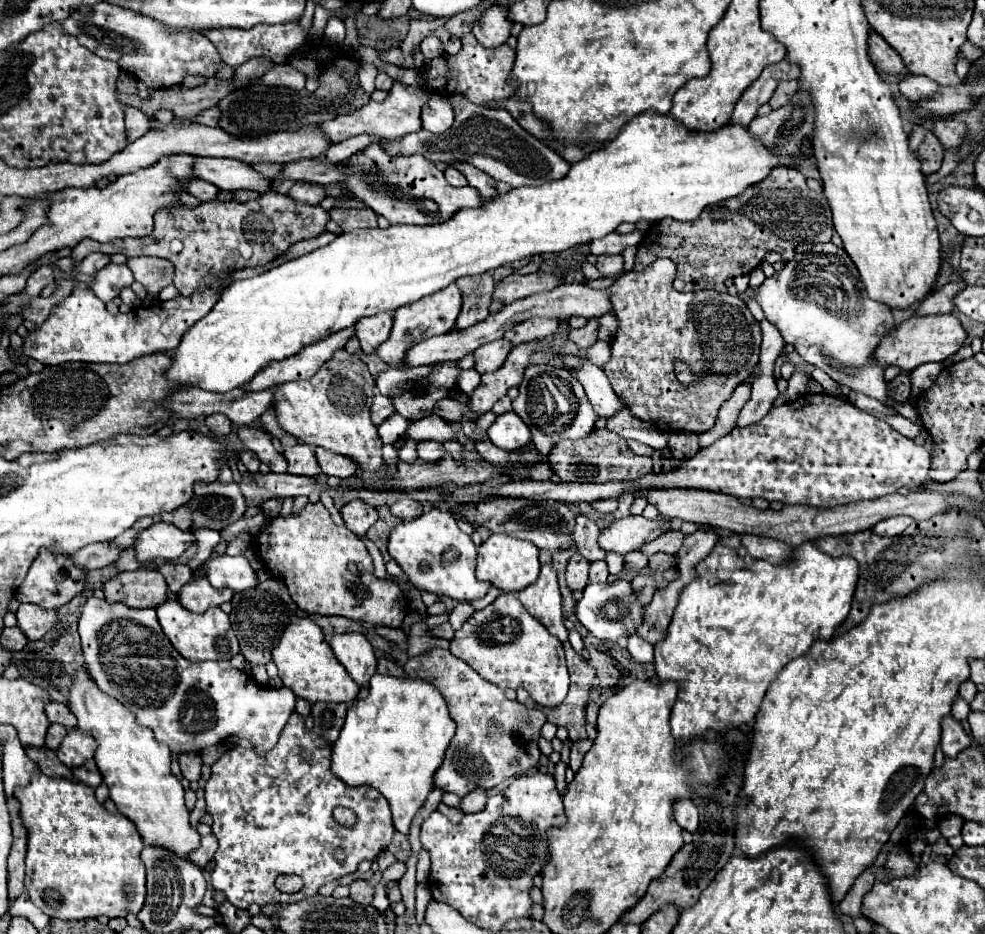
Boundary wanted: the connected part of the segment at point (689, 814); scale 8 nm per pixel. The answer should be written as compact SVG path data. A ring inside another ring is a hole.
M679 799L673 803L673 817L681 829L695 833L699 827L699 811L691 799Z

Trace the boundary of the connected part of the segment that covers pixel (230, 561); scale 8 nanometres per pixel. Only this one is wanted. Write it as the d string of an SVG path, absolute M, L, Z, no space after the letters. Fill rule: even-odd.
M219 555L215 559L205 561L207 579L215 589L233 589L233 591L245 591L249 587L257 585L257 571L249 565L249 561L243 555L229 557Z

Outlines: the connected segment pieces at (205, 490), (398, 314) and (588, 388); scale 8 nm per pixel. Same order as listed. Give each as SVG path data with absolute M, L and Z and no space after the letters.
M219 481L209 485L195 485L195 497L189 501L195 527L209 527L215 531L235 523L247 511L247 501L237 483L223 485Z
M453 283L429 297L419 299L413 305L405 305L401 309L395 311L395 321L393 321L393 329L391 329L391 337L381 345L381 349L377 349L377 355L393 365L393 367L401 367L405 363L405 353L417 345L417 341L423 341L425 337L433 337L433 335L443 335L449 333L455 325L455 319L461 311L461 291L459 287Z
M583 359L583 363L573 371L573 375L583 385L585 393L587 393L587 397L589 397L589 401L599 417L609 419L609 417L617 415L619 411L623 411L623 403L615 395L609 379L589 359Z

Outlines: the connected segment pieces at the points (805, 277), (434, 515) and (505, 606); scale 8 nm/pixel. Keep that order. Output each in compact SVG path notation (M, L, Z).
M817 243L811 251L797 253L791 261L787 261L783 271L765 279L757 289L749 287L745 293L737 293L737 297L743 301L755 299L765 311L767 321L779 329L783 341L787 345L793 345L793 349L807 363L823 369L833 381L847 385L853 391L865 393L873 399L887 399L887 385L883 379L885 365L875 363L873 353L879 343L895 329L893 315L887 305L875 303L867 297L867 291L859 279L859 271L843 247L835 247L833 243Z
M431 507L421 517L395 525L389 535L389 555L421 591L431 591L439 597L447 595L457 601L473 601L491 589L489 583L475 577L475 543L457 527L455 517L449 511L441 511L441 507Z
M501 593L491 605L481 611L475 611L451 641L451 653L457 659L463 659L471 669L475 669L483 679L491 681L499 689L519 689L523 687L539 705L543 707L557 707L569 689L569 673L565 667L565 653L561 641L551 635L529 611L521 605L515 593Z

